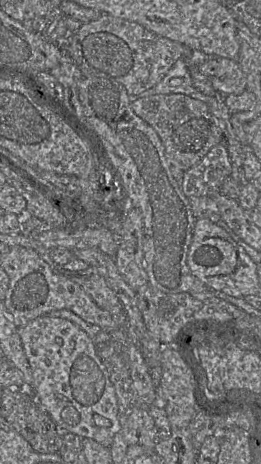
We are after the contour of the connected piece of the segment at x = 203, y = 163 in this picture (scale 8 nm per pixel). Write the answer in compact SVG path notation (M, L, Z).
M217 144L199 163L184 171L180 188L187 198L214 196L230 174L228 152L221 144Z

